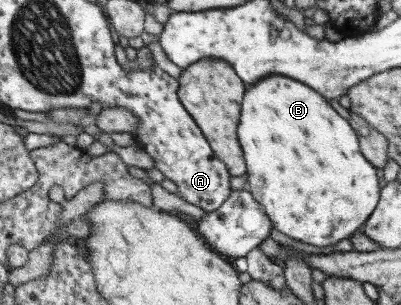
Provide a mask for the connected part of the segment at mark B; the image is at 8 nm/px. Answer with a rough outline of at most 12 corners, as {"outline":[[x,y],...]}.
{"outline":[[268,76],[243,96],[247,189],[312,246],[381,193],[349,120]]}

